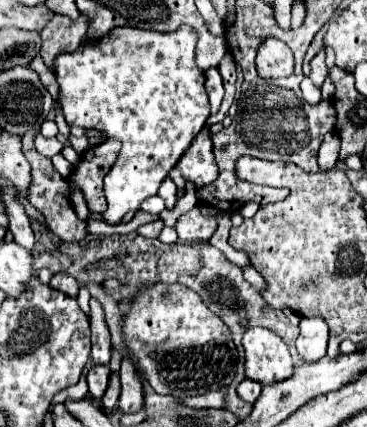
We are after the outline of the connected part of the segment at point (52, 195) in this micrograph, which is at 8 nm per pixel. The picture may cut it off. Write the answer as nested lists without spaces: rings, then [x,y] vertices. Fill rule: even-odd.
[[[32,130],[32,134],[22,136],[22,150],[32,166],[32,186],[28,190],[28,200],[44,216],[44,222],[52,230],[52,234],[56,234],[62,242],[80,242],[88,236],[88,230],[86,230],[88,222],[80,220],[76,216],[76,212],[70,204],[70,198],[68,198],[68,182],[54,170],[50,158],[36,152],[36,148],[34,148],[34,134],[36,132],[38,130]]]

